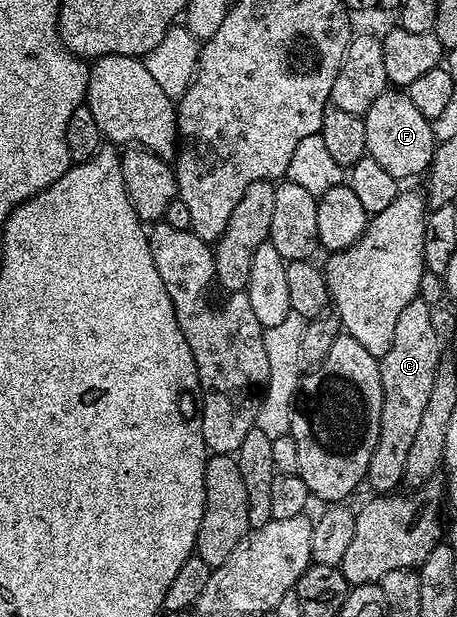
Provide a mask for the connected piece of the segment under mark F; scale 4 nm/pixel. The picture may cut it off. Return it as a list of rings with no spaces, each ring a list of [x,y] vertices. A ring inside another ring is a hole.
[[[402,89],[384,90],[377,100],[373,100],[362,119],[365,124],[366,157],[377,160],[377,164],[381,164],[389,176],[400,180],[415,178],[418,174],[420,177],[430,166],[437,145],[435,130],[431,127],[434,126],[432,119],[421,116],[421,111]]]

